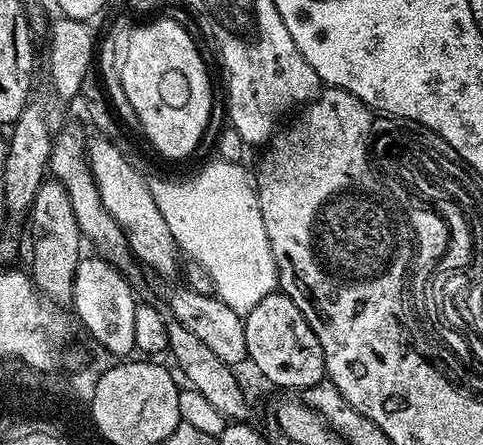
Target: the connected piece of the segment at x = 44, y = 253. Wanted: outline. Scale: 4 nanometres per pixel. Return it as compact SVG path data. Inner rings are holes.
M46 179L38 187L38 195L34 195L34 203L30 210L32 217L32 233L36 242L32 245L32 269L30 276L37 289L45 297L57 303L68 303L72 299L74 287L74 271L82 256L82 238L78 219L74 219L74 205L70 203L70 195L66 187L55 179Z

